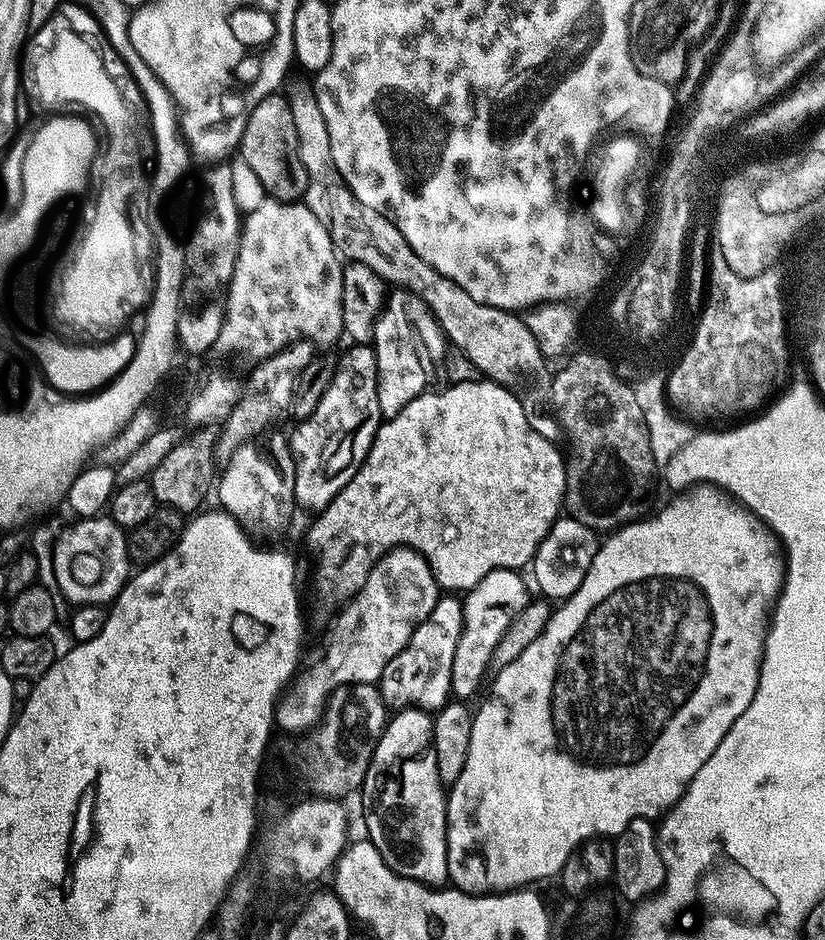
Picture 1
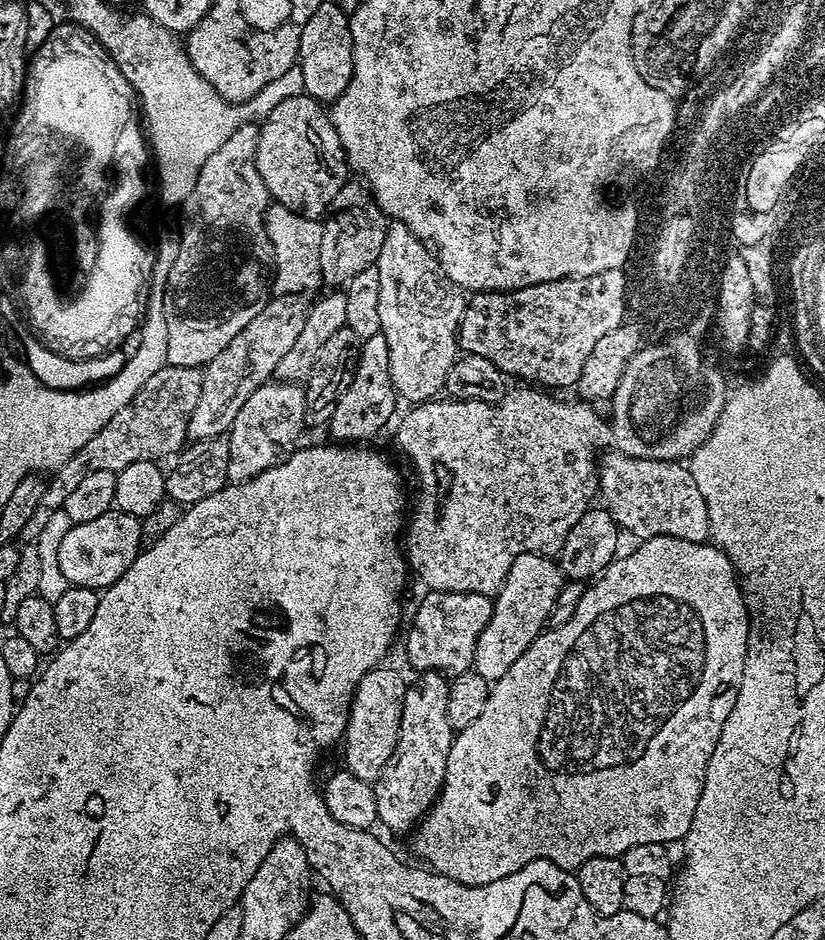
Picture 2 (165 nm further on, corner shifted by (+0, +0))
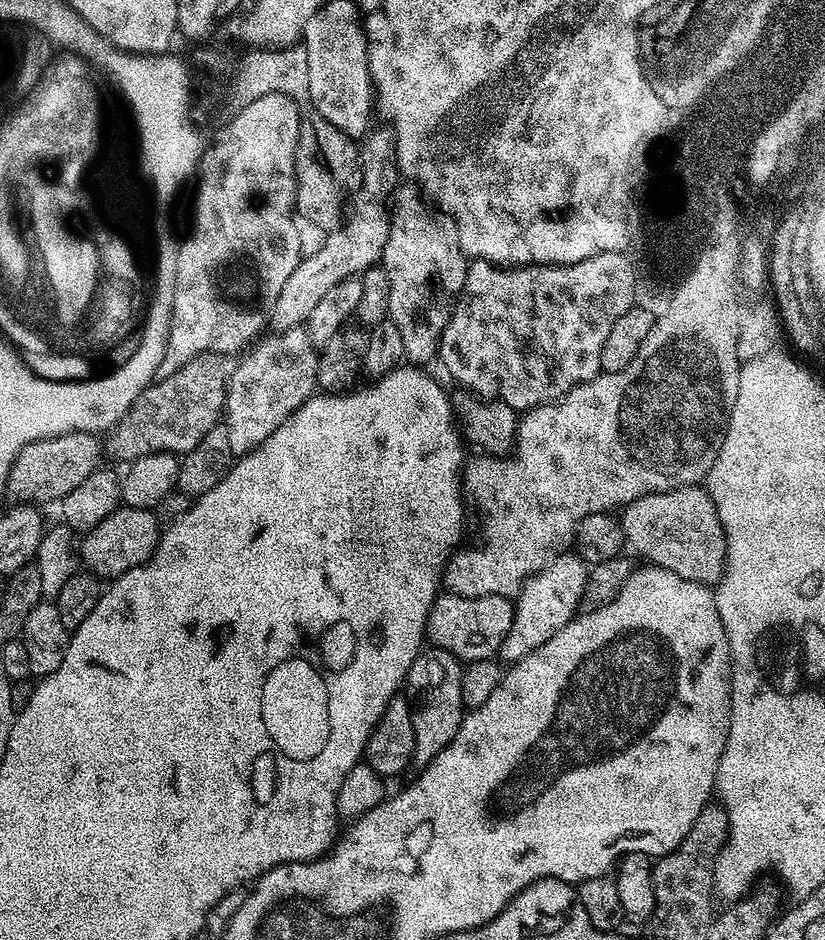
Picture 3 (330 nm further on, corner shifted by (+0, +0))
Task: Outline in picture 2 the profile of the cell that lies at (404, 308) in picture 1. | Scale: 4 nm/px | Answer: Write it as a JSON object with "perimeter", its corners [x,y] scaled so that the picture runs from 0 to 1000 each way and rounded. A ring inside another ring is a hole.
{"perimeter":[[[490,238],[469,239],[463,266],[455,279],[458,287],[458,343],[461,353],[468,360],[473,372],[473,406],[486,427],[518,428],[538,417],[541,398],[555,382],[555,354],[558,335],[565,322],[564,307],[554,304],[535,287],[527,271],[515,256],[507,254]]]}

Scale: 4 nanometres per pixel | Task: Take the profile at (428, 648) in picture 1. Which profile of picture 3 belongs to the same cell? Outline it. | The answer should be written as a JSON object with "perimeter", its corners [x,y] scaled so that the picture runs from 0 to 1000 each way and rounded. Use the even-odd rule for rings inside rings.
{"perimeter":[[[530,633],[519,654],[518,684],[550,696],[559,704],[598,701],[618,674],[622,650],[622,639],[613,634]]]}

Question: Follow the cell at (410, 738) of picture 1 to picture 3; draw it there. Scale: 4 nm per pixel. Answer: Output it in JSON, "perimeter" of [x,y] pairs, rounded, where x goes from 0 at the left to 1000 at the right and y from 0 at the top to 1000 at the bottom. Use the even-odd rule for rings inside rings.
{"perimeter":[[[527,687],[515,688],[502,700],[502,704],[495,714],[492,724],[493,731],[504,732],[504,741],[498,741],[499,750],[499,767],[502,768],[502,802],[499,803],[499,813],[505,818],[512,818],[530,804],[537,796],[543,793],[550,785],[550,781],[555,781],[558,769],[562,767],[565,754],[560,747],[560,717],[562,711],[559,703],[554,702],[550,696],[545,696],[541,691]]]}

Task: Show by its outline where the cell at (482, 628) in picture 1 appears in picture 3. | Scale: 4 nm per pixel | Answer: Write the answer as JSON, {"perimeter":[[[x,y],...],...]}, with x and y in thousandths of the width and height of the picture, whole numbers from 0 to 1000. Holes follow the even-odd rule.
{"perimeter":[[[685,589],[672,594],[672,598],[663,600],[655,609],[641,613],[630,627],[630,633],[624,635],[618,674],[613,674],[605,697],[612,698],[616,704],[633,702],[652,691],[652,687],[667,683],[667,679],[672,679],[672,674],[676,674],[681,666],[690,664],[699,654],[708,637],[713,606],[714,601],[702,590]]]}

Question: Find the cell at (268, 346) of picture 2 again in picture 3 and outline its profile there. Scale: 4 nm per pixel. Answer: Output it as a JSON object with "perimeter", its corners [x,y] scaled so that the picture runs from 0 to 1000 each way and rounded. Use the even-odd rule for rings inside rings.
{"perimeter":[[[465,136],[458,140],[451,138],[435,150],[434,156],[436,159],[436,198],[424,210],[424,220],[421,222],[412,241],[406,247],[396,248],[392,252],[393,261],[379,272],[370,271],[365,276],[364,282],[356,287],[356,291],[352,291],[352,296],[347,296],[347,304],[342,304],[342,311],[330,322],[327,345],[328,348],[332,347],[331,350],[343,351],[372,346],[376,330],[381,330],[381,326],[385,326],[385,320],[404,304],[410,304],[410,300],[416,298],[435,295],[444,286],[462,280],[468,253],[470,252],[470,236],[473,233],[472,227],[468,224],[468,218],[476,205],[481,203],[482,180],[480,178],[479,146],[474,139]]]}

